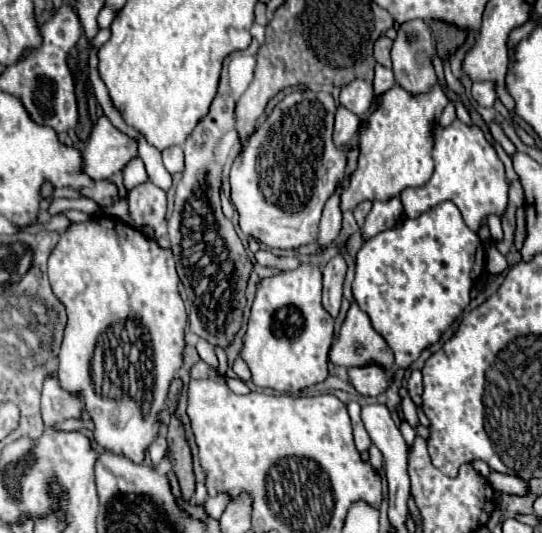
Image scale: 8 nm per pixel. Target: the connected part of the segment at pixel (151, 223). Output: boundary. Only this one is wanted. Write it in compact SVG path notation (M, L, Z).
M143 183L129 191L129 213L133 221L141 227L157 227L165 219L167 195L153 183Z

